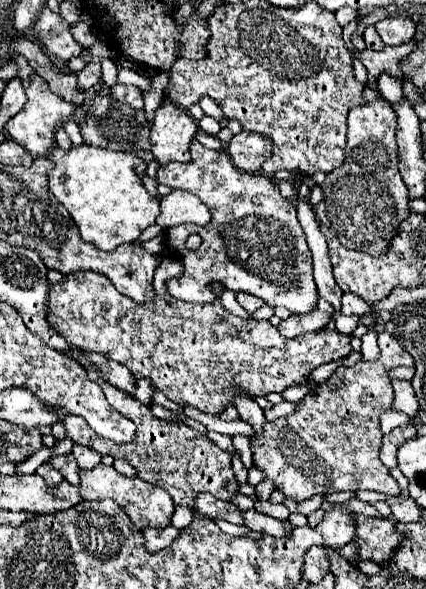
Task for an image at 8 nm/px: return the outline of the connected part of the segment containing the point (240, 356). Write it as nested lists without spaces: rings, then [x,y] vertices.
[[[165,257],[161,259],[161,265],[159,269],[155,271],[155,279],[153,279],[153,287],[155,287],[155,299],[147,299],[147,303],[135,303],[133,299],[127,299],[125,295],[121,295],[117,289],[113,289],[113,283],[105,277],[105,275],[99,275],[99,273],[93,273],[93,271],[77,271],[77,273],[71,273],[67,277],[63,277],[63,281],[55,283],[49,287],[49,309],[47,309],[47,323],[51,325],[51,329],[55,329],[67,343],[75,345],[75,347],[83,347],[87,351],[95,351],[111,361],[117,361],[125,367],[129,367],[129,371],[135,375],[135,381],[139,379],[149,379],[155,387],[159,387],[171,401],[175,401],[177,405],[189,405],[189,407],[195,407],[203,413],[221,413],[235,395],[245,395],[245,397],[265,397],[267,393],[281,393],[283,389],[291,387],[291,385],[297,385],[301,383],[313,369],[317,369],[319,365],[325,365],[325,363],[331,363],[331,361],[339,361],[339,359],[345,359],[349,353],[351,353],[351,335],[343,335],[339,331],[329,331],[329,329],[321,329],[321,331],[315,331],[315,333],[303,333],[299,335],[297,339],[283,339],[279,335],[279,331],[269,323],[269,321],[247,321],[247,319],[241,319],[241,317],[235,317],[231,315],[229,311],[223,309],[219,297],[215,303],[209,303],[209,305],[193,305],[193,303],[183,303],[175,297],[171,297],[165,289],[165,285],[161,285],[161,277],[177,277],[181,275],[181,261],[177,257]]]

